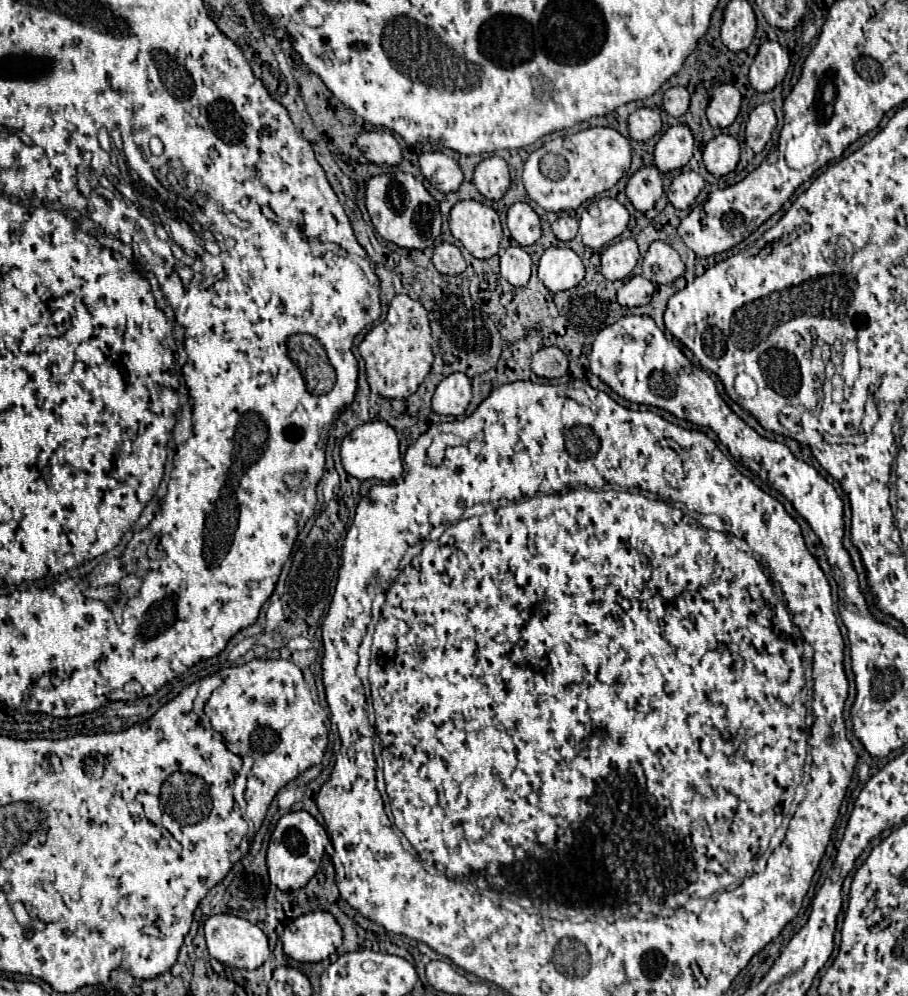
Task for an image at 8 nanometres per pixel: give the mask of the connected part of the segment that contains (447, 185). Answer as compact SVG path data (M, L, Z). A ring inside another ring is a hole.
M443 152L421 154L419 166L421 166L421 174L439 192L445 192L445 194L455 192L463 182L463 172L461 172L459 164L453 158L445 156Z

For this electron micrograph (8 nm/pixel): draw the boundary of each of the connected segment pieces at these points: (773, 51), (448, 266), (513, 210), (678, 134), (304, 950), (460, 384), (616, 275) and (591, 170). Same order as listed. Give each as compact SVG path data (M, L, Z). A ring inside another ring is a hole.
M765 42L749 70L749 82L757 92L769 92L783 82L789 68L789 54L779 42Z
M443 242L433 252L433 266L441 274L455 276L455 274L461 274L465 270L465 258L457 246Z
M517 202L507 212L507 228L519 246L531 246L541 238L539 216L523 202Z
M671 126L655 146L655 166L667 174L683 168L693 156L693 134L687 126Z
M311 912L285 926L283 952L297 962L327 960L341 946L341 926L329 912Z
M455 372L439 382L433 394L433 412L439 416L463 416L471 402L471 380Z
M633 238L619 240L601 254L601 274L607 280L625 280L639 260L639 250Z
M587 128L577 134L555 138L531 152L523 168L523 184L531 200L547 212L567 212L579 208L585 200L613 188L631 166L631 146L625 136L613 128ZM541 172L567 172L561 180L549 180Z

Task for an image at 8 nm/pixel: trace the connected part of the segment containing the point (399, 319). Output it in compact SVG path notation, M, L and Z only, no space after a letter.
M395 296L387 318L365 336L359 344L359 352L367 366L367 382L371 392L397 400L415 394L433 364L433 338L423 304L419 300L411 300L409 296Z

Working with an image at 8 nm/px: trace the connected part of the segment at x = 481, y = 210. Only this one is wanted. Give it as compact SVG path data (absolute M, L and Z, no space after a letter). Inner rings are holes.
M475 200L457 202L451 210L451 234L463 244L475 258L491 258L499 252L503 238L499 214Z

